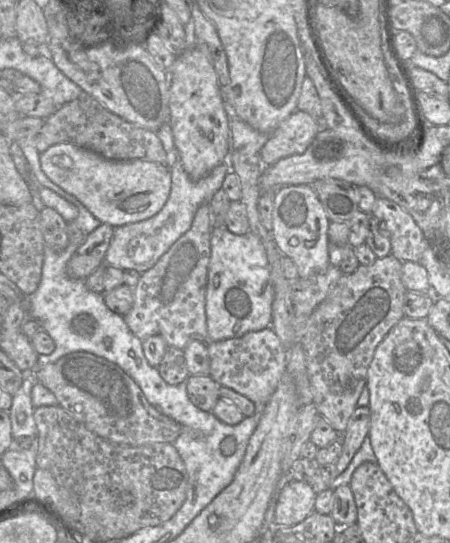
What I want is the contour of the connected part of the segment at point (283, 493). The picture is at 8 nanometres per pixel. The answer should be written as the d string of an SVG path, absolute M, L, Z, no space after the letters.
M293 480L277 490L275 525L294 526L315 510L316 493L303 481Z

